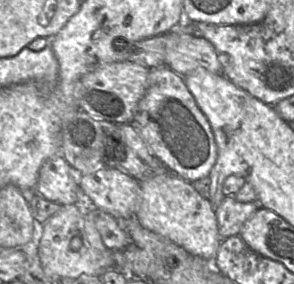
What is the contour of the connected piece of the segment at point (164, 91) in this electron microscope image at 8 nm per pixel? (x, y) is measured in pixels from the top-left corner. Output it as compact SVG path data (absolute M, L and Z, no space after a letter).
M168 66L149 68L147 89L132 124L151 153L169 171L191 183L209 176L218 154L211 125L187 88L184 77Z

